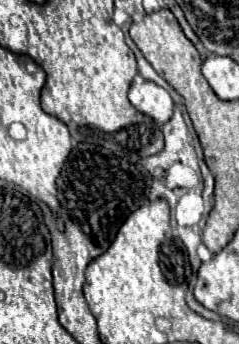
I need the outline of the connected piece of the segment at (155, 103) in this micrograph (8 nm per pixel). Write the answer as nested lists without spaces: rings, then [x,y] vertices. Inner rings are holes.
[[[139,80],[129,88],[129,102],[143,114],[165,124],[173,114],[173,100],[169,92],[155,82]]]

